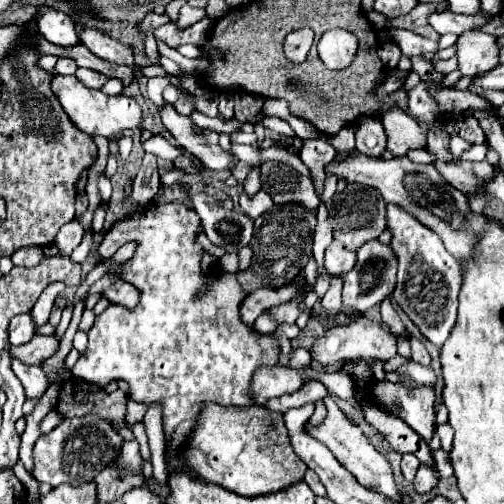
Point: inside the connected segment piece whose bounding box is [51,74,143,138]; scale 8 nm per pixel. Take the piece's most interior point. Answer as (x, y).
(92, 111)

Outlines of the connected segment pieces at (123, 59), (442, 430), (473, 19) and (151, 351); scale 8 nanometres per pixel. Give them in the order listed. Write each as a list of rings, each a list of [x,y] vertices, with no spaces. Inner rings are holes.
[[[83,28],[79,32],[81,42],[99,58],[109,60],[113,64],[127,64],[133,66],[133,50],[129,44],[119,42],[117,38],[101,32],[97,28]]]
[[[445,422],[445,424],[437,424],[437,434],[441,436],[441,446],[445,452],[451,450],[451,444],[453,444],[453,428]]]
[[[451,10],[447,12],[441,12],[441,14],[431,14],[429,16],[429,24],[435,28],[435,32],[439,32],[441,36],[447,34],[447,32],[453,32],[453,34],[463,34],[467,30],[475,30],[475,28],[481,28],[487,24],[486,19],[481,13],[471,14],[455,14]]]
[[[165,202],[165,204],[143,204],[139,206],[133,214],[125,216],[123,220],[117,220],[107,232],[105,232],[105,238],[103,242],[99,244],[99,248],[95,250],[95,256],[99,262],[107,262],[115,256],[115,252],[127,244],[127,242],[135,242],[137,244],[137,250],[135,254],[123,262],[123,272],[121,272],[121,280],[129,282],[131,286],[135,286],[141,294],[141,300],[135,308],[125,308],[121,304],[109,304],[97,318],[95,318],[95,324],[93,328],[89,330],[89,346],[87,346],[87,352],[77,360],[77,364],[73,366],[73,376],[79,378],[79,380],[87,380],[89,384],[95,384],[99,388],[105,388],[111,380],[127,380],[129,382],[129,398],[131,400],[139,400],[139,402],[145,402],[147,406],[159,402],[163,404],[163,432],[165,432],[165,458],[171,460],[171,458],[179,458],[179,452],[183,452],[183,444],[187,444],[191,432],[195,430],[195,424],[197,424],[197,418],[199,418],[199,412],[203,410],[205,404],[209,402],[217,402],[217,404],[235,404],[235,406],[247,406],[247,404],[253,404],[253,390],[251,390],[251,376],[257,368],[261,366],[277,366],[279,364],[279,352],[281,352],[281,342],[275,340],[275,334],[261,334],[257,332],[253,326],[247,326],[243,320],[241,320],[241,314],[239,314],[239,326],[235,326],[235,312],[241,310],[241,302],[245,300],[247,292],[243,292],[241,284],[237,282],[235,274],[229,274],[225,270],[221,270],[217,264],[205,272],[201,268],[201,258],[203,258],[203,248],[197,244],[197,236],[201,232],[201,220],[197,216],[197,212],[189,206],[185,206],[183,202]],[[201,286],[207,286],[205,292],[201,292]]]

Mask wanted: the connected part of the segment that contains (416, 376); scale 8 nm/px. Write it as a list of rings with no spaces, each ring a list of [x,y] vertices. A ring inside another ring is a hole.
[[[409,362],[407,366],[401,366],[397,370],[397,374],[409,374],[415,382],[419,382],[421,386],[433,386],[437,382],[437,376],[433,372],[433,368],[429,366],[419,366],[417,362]]]

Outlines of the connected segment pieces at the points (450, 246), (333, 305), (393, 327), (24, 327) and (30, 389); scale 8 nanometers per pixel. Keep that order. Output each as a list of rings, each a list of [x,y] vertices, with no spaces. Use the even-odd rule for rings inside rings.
[[[353,154],[351,158],[345,160],[331,160],[325,166],[327,174],[335,174],[339,180],[345,180],[349,184],[363,184],[377,188],[387,204],[395,204],[403,208],[405,212],[411,212],[421,224],[427,224],[445,244],[447,252],[455,256],[459,262],[471,260],[475,254],[475,240],[483,236],[483,228],[487,226],[485,216],[475,216],[467,204],[467,198],[463,192],[457,188],[451,188],[447,180],[437,172],[437,168],[425,166],[425,164],[415,164],[407,156],[397,156],[393,160],[381,160],[381,158],[371,158],[363,154]]]
[[[329,276],[331,286],[325,296],[321,300],[322,307],[326,311],[341,311],[347,315],[353,316],[360,314],[360,312],[354,308],[346,308],[343,306],[341,300],[341,291],[343,287],[343,281],[339,276]]]
[[[389,298],[383,300],[383,304],[381,304],[381,318],[383,318],[383,322],[389,326],[389,330],[391,330],[391,334],[393,334],[395,338],[409,338],[403,322],[401,322],[401,318],[397,316],[397,312],[393,310]]]
[[[19,314],[15,316],[15,320],[11,320],[9,324],[9,340],[13,346],[19,344],[27,344],[27,340],[31,340],[33,336],[33,318],[31,314]]]
[[[13,360],[11,366],[13,366],[15,376],[21,380],[23,388],[25,388],[25,396],[29,400],[41,398],[45,394],[45,390],[49,388],[49,376],[43,372],[41,366],[27,366],[19,360]]]

